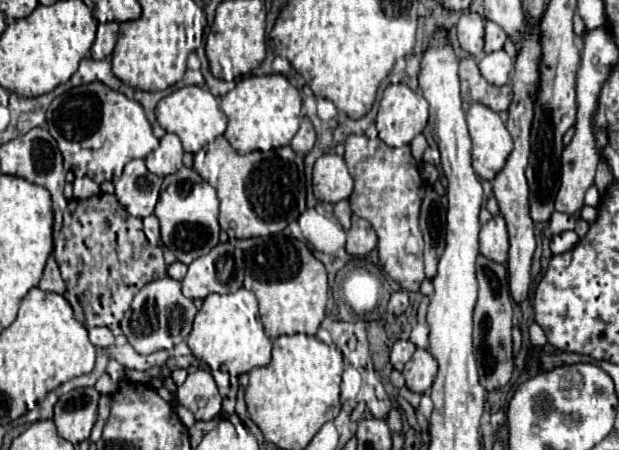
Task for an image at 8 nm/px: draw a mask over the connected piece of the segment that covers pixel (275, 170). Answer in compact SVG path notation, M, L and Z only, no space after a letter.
M219 136L194 155L193 170L217 190L221 216L233 226L237 238L277 234L305 212L303 156L295 154L289 146L283 148L281 154L239 154L223 136Z

